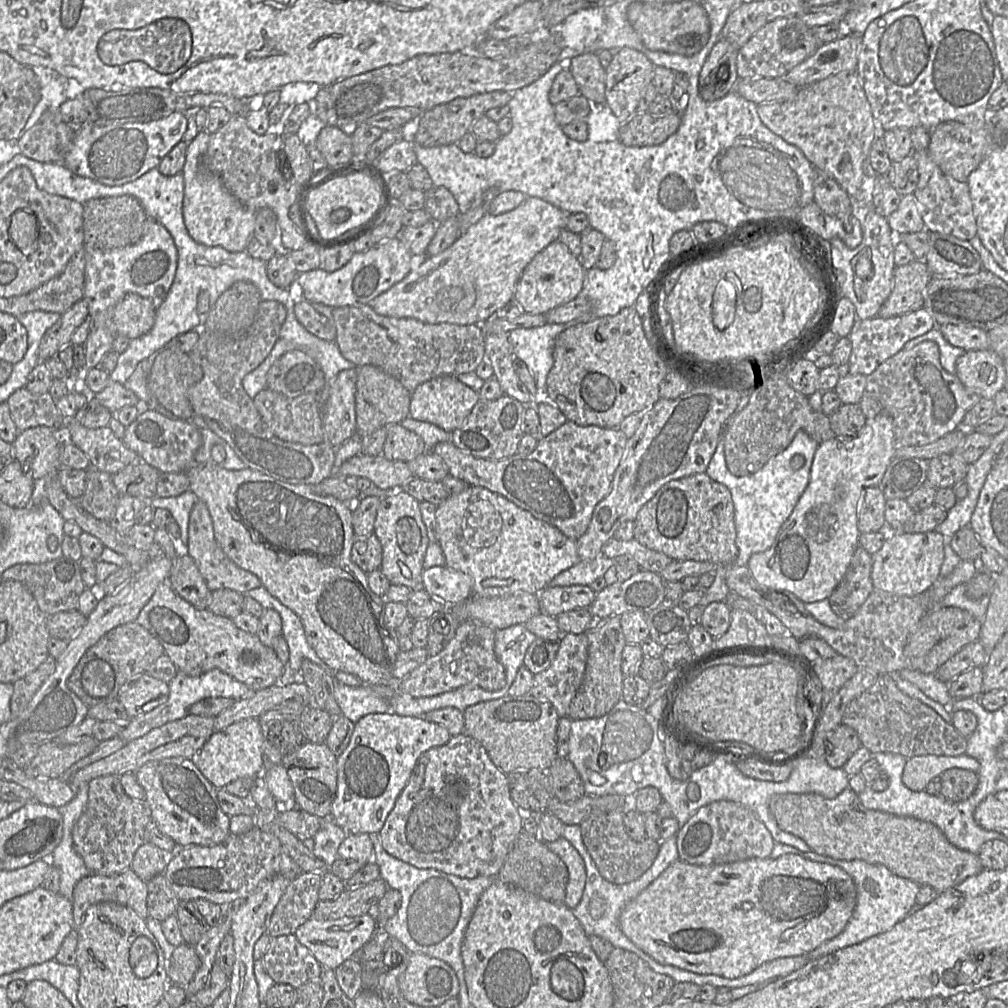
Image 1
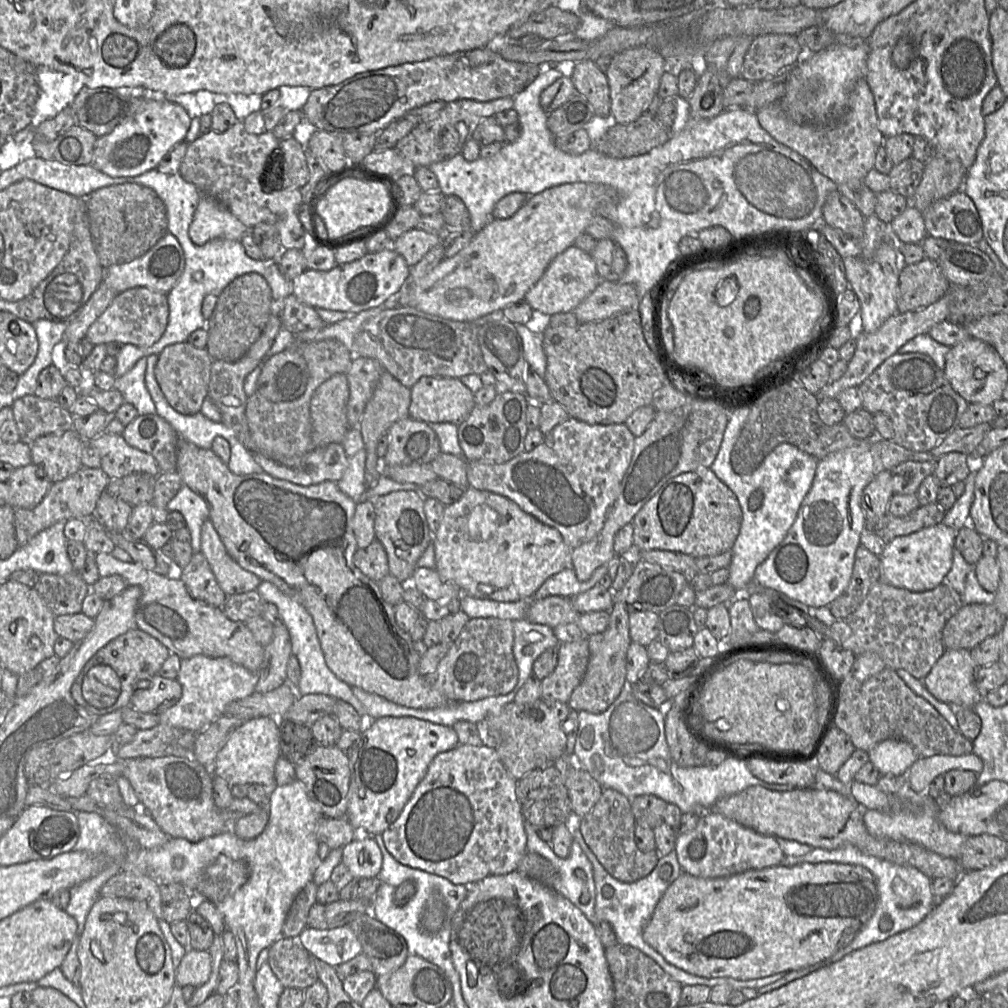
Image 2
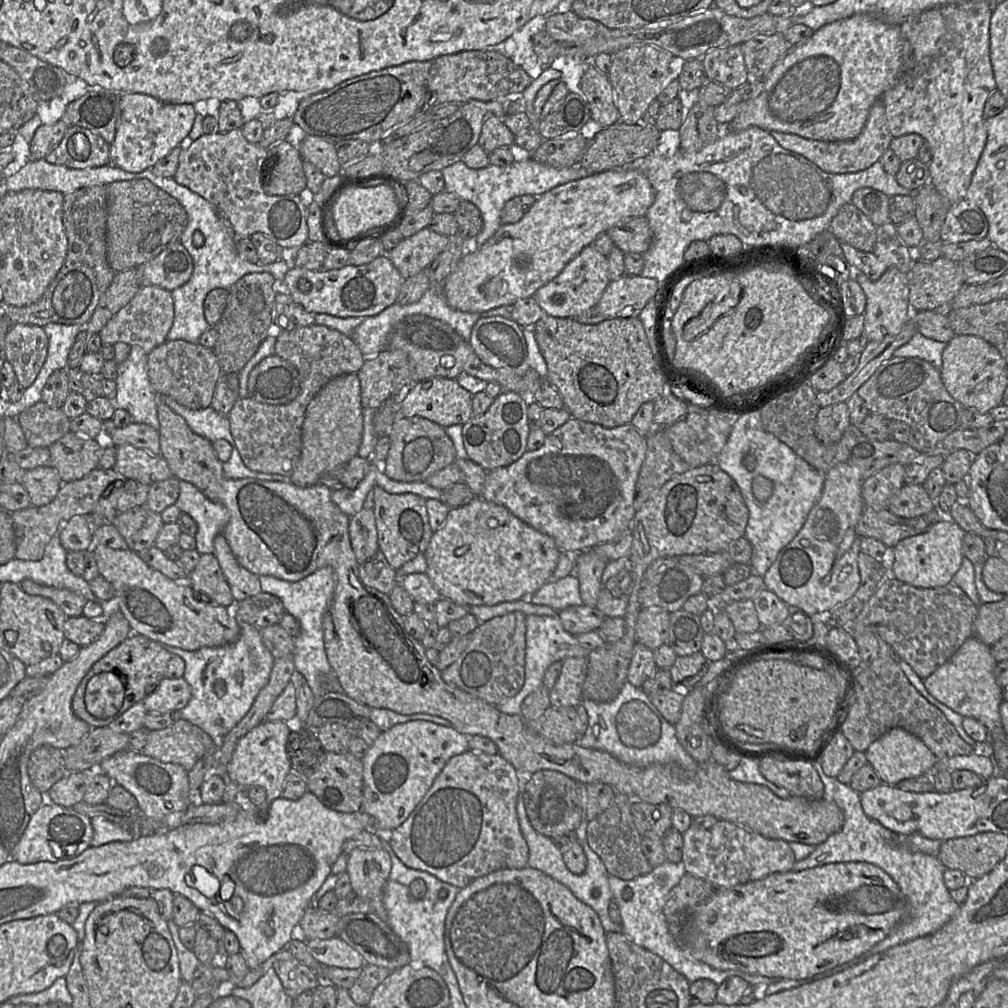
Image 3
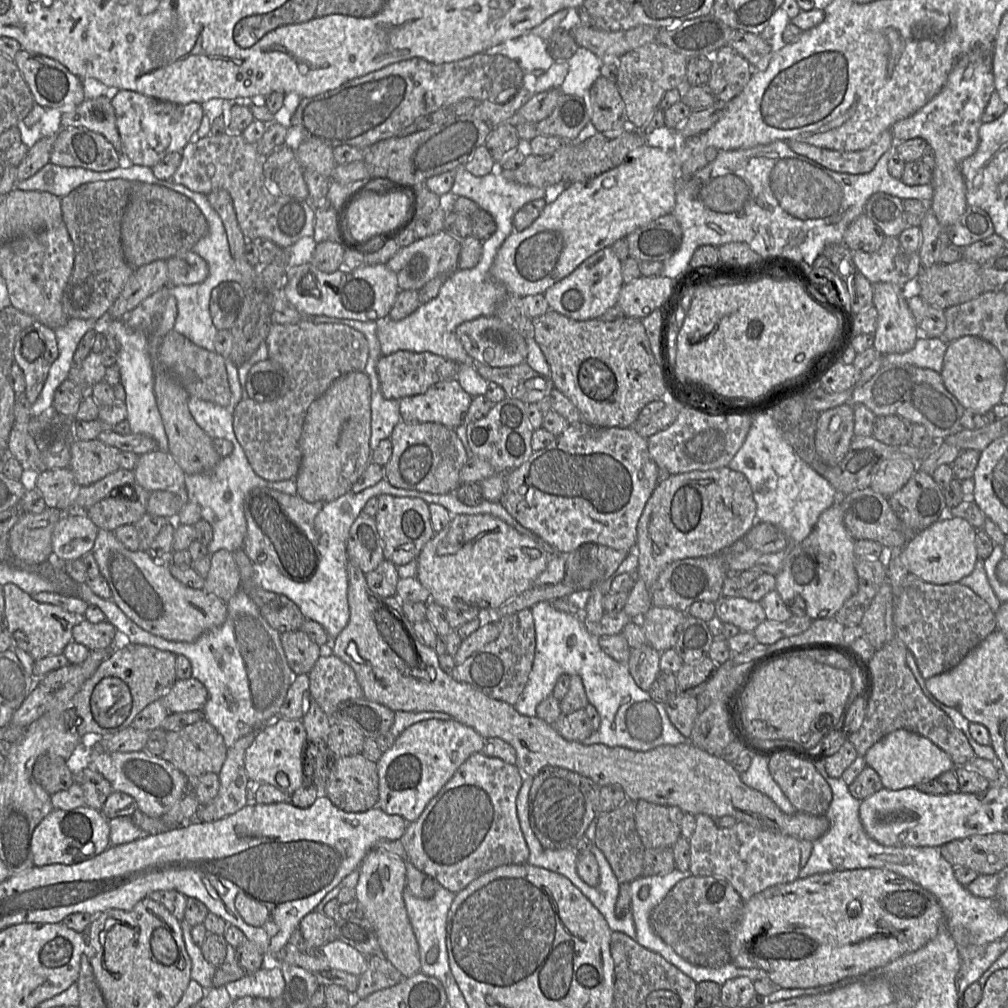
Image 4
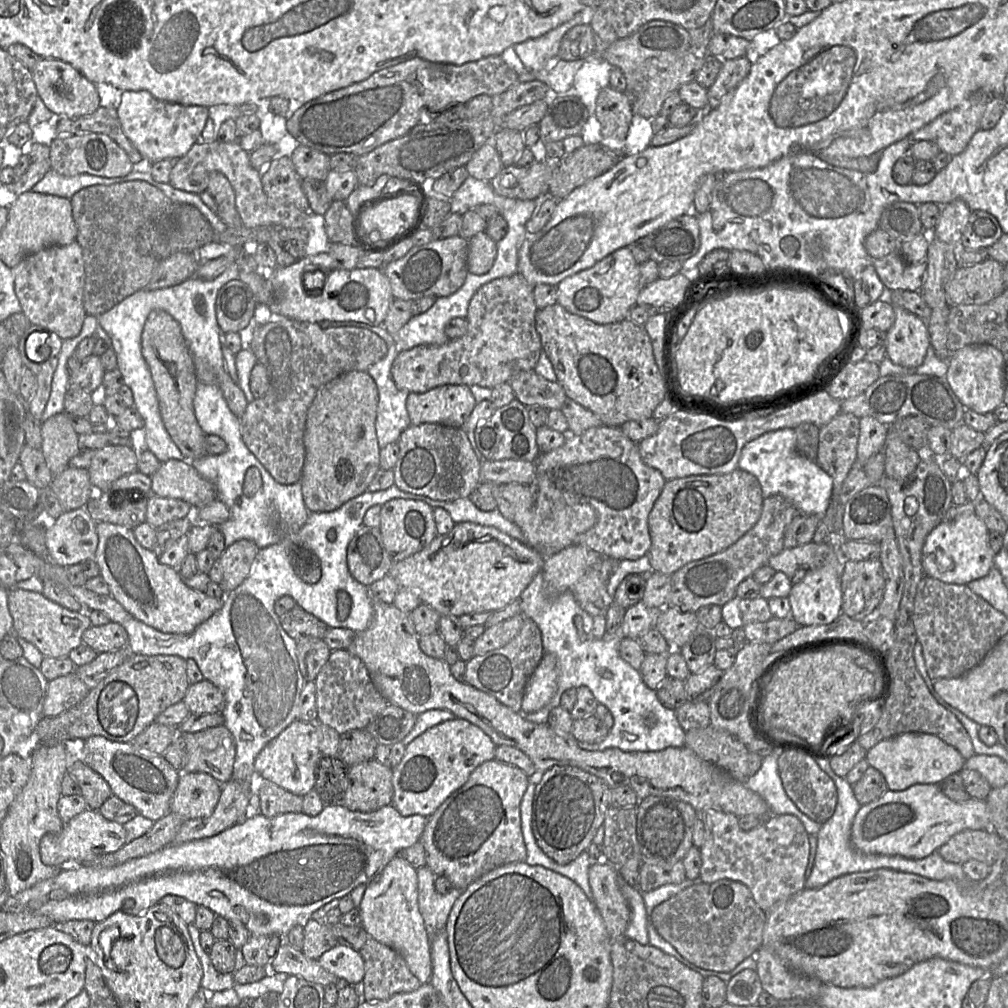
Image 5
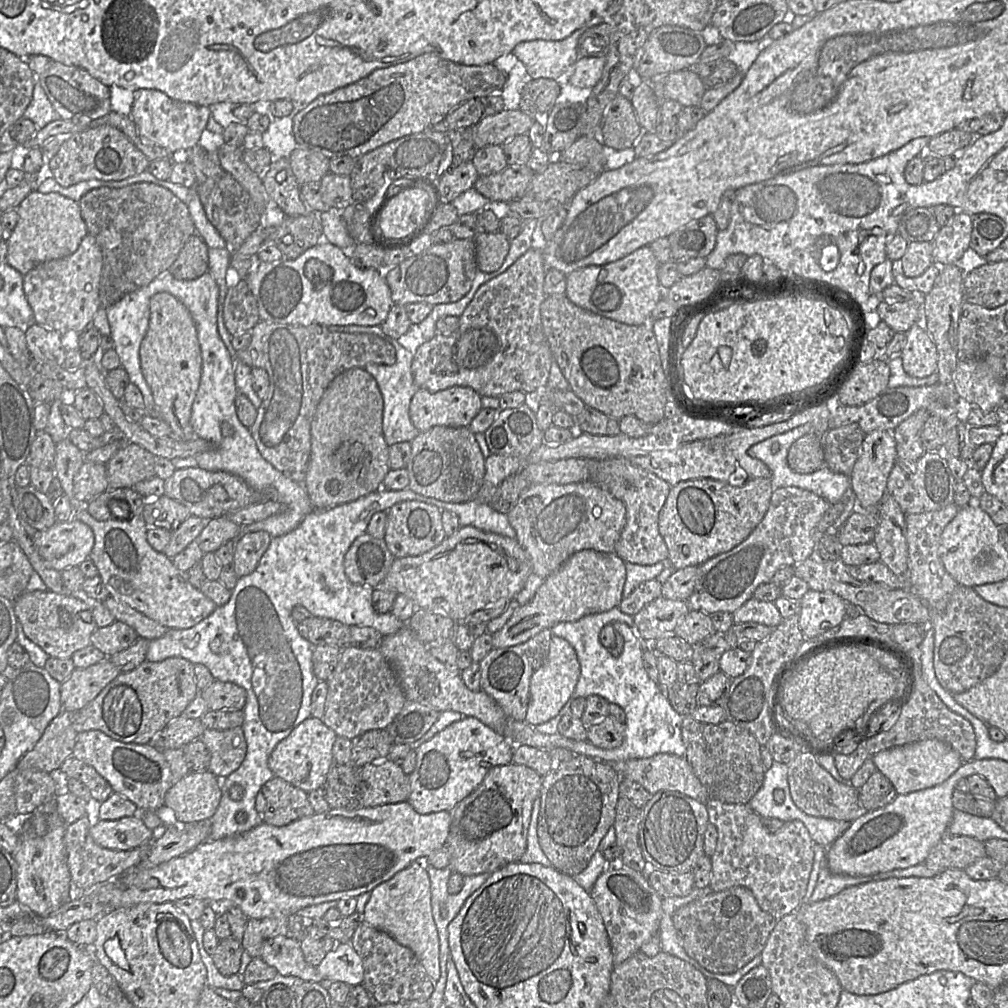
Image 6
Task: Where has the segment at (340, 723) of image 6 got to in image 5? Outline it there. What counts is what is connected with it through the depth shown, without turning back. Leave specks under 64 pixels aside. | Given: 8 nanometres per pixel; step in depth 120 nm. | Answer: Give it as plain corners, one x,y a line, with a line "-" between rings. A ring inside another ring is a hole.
347,649
332,650
314,682
317,720
339,734
365,729
371,719
389,704
373,684
365,664

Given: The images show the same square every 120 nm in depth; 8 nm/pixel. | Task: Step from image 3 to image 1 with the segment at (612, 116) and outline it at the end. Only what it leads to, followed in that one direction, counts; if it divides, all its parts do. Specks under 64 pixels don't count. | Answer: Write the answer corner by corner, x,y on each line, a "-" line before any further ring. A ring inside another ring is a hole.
587,52
571,59
572,73
580,91
592,104
606,103
606,71
595,52

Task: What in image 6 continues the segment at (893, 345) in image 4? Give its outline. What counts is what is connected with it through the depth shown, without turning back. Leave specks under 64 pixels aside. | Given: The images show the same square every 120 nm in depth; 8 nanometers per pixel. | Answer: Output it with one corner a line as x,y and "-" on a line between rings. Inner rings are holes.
922,323
914,324
906,332
901,358
903,369
909,376
924,378
937,372
937,348

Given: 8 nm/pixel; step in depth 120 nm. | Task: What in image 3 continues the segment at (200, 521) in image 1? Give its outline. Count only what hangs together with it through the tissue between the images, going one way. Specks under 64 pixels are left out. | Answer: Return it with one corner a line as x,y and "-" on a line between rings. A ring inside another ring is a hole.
219,533
214,539
213,554
230,586
235,602
262,592
259,577
237,561
222,533

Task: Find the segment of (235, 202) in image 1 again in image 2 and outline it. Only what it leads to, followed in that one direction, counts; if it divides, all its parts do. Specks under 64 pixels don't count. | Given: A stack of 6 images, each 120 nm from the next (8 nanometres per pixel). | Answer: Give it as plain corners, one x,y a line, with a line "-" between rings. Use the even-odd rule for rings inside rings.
203,195
195,210
188,234
194,244
201,246
213,239
240,241
249,231
251,230
218,200

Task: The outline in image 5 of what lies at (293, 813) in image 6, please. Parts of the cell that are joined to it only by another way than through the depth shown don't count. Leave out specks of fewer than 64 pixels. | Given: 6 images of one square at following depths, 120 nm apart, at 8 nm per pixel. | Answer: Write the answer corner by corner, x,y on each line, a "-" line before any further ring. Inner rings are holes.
257,779
254,791
258,792
260,798
260,813
266,817
302,812
303,796
289,792
271,781

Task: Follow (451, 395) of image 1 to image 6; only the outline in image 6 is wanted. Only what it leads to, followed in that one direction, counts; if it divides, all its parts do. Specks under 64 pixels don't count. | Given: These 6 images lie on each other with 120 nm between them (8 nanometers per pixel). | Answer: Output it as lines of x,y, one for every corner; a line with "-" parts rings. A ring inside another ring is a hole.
467,386
436,392
418,389
411,398
409,417
419,432
434,426
468,427
482,409
481,396

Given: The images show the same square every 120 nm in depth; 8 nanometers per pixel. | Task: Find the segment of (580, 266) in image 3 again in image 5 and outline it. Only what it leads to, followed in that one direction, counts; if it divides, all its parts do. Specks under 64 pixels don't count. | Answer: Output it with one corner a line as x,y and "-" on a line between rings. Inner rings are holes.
629,247
620,248
597,262
591,268
563,279
557,284
557,302
573,314
598,324
623,321
630,309
637,304
643,287
640,282
640,264

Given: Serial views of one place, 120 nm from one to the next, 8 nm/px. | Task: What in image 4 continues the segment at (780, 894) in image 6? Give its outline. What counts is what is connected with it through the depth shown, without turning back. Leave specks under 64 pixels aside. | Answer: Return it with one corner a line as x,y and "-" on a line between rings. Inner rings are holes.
706,814
695,817
696,828
689,838
689,871
693,876
725,879
744,901
768,887
799,878
801,851
797,838
763,831
745,822
738,822
730,828
720,828

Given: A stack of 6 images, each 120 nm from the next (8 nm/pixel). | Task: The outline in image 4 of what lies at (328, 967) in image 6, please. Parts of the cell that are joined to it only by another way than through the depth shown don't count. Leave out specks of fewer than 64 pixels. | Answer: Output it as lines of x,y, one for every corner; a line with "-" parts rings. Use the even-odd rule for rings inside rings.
338,939
317,947
310,952
332,968
353,974
362,975
367,968
367,957
357,949

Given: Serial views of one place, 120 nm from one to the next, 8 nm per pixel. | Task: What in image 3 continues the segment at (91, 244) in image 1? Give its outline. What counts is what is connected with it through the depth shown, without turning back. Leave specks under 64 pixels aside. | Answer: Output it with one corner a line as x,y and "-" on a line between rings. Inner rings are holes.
147,179
116,181
106,185
107,224
106,257
117,273
136,268
156,257
171,243
180,241
188,224
188,215
177,199

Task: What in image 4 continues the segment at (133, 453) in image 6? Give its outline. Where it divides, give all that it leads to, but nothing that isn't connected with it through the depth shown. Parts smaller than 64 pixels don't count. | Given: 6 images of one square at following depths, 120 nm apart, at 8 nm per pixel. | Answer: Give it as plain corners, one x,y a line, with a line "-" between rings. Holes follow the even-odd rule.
97,438
90,441
74,439
69,450
69,469
77,486
89,486
120,469
121,450
110,447

